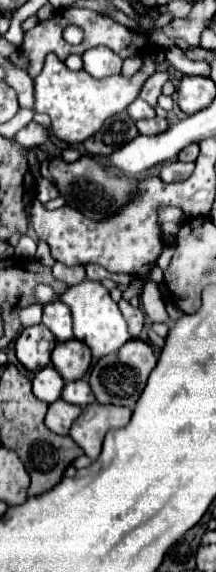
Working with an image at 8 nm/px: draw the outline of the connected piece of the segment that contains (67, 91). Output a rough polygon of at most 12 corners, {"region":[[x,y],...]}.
{"region":[[48,55],[34,79],[52,133],[84,143],[156,71],[94,79]]}

